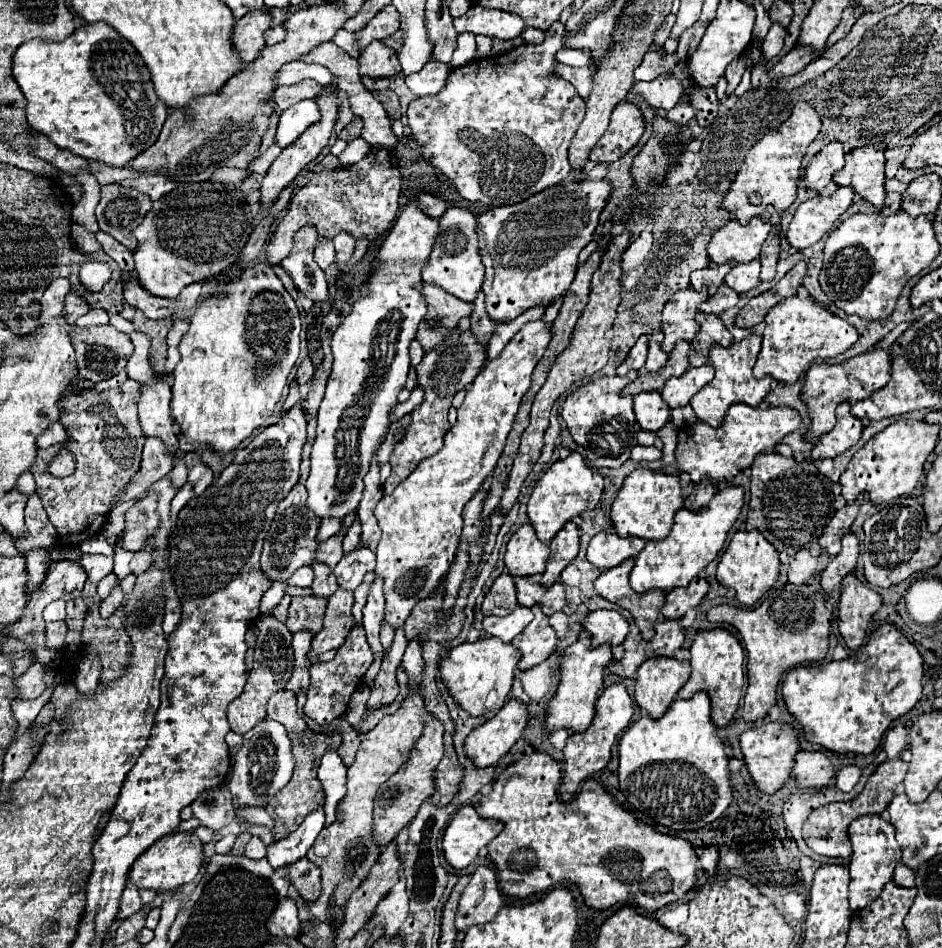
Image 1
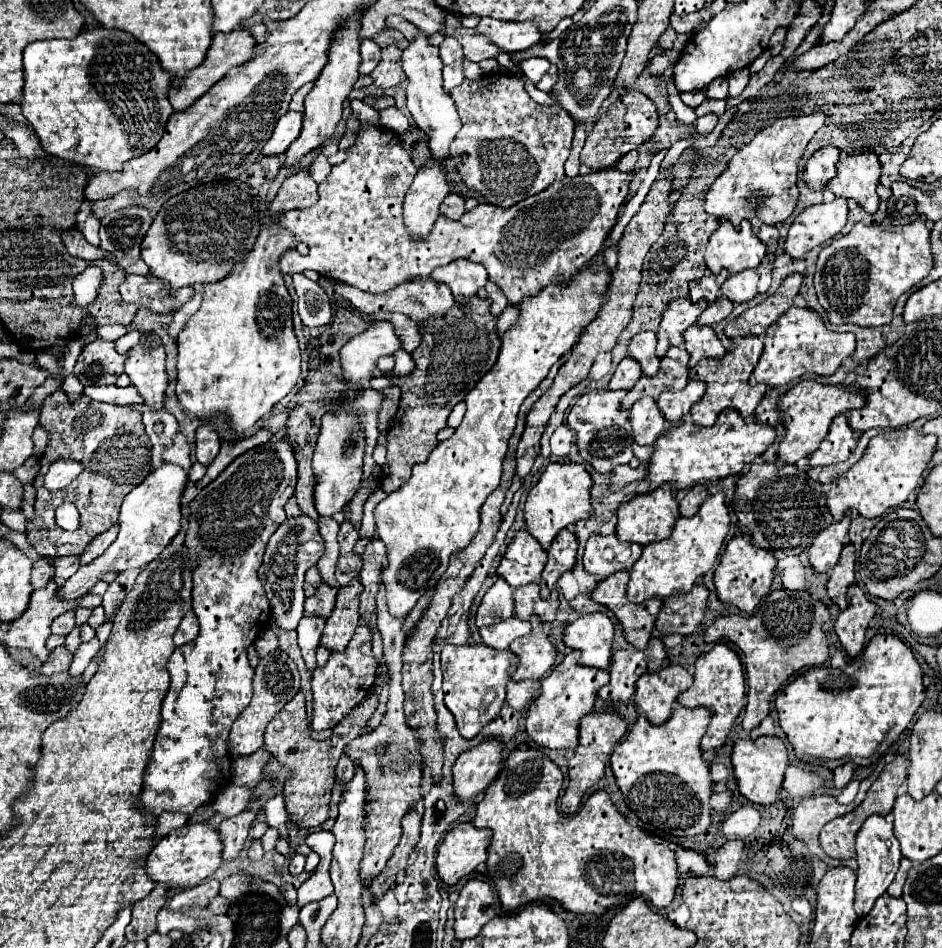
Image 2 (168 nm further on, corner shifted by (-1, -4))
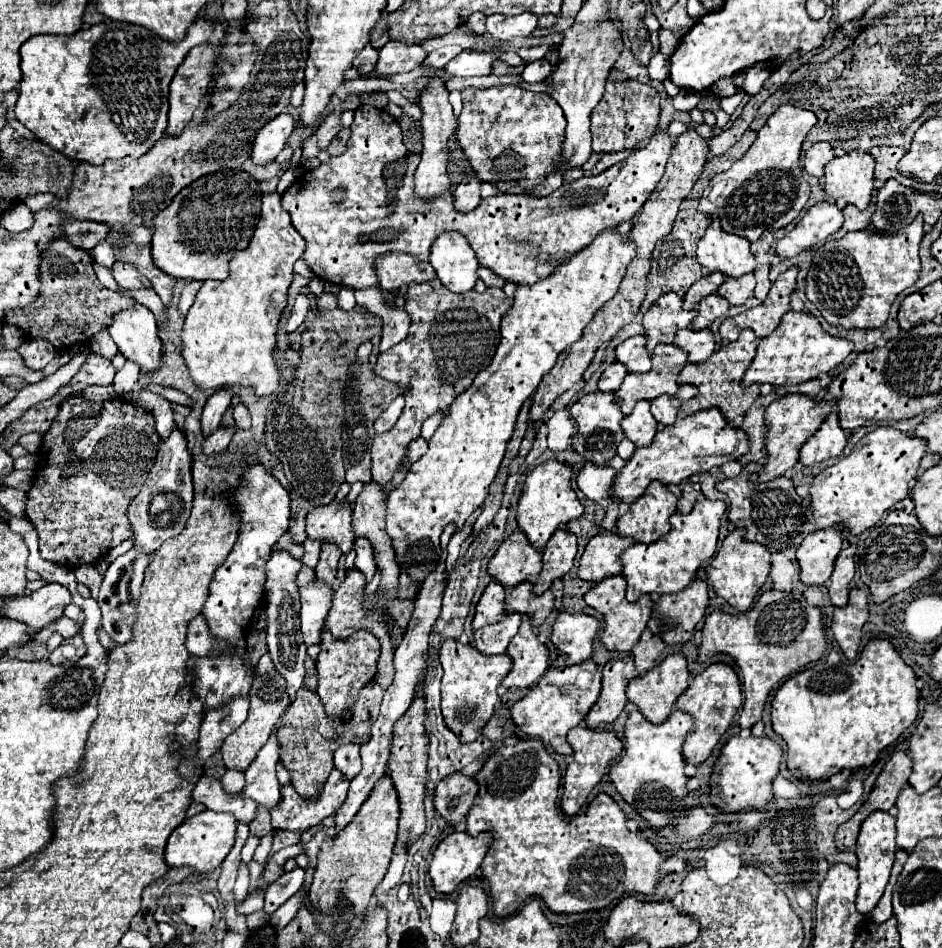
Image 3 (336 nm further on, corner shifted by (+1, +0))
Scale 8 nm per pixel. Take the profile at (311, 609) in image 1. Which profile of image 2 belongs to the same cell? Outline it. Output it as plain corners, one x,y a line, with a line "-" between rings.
320,582
318,588
316,588
316,594
310,596
310,598
306,598
306,610
304,610
304,614
318,614
318,616
328,618
332,614
332,608
334,608
336,594
338,594
336,586

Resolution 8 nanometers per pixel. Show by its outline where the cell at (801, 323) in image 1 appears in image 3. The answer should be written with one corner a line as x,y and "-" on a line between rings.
786,312
780,326
766,338
760,340
756,356
744,374
744,384
750,386
754,382
758,384
774,384
774,386
784,386
784,384
800,384
812,378
818,378
820,374
830,372
834,366
846,360
846,356
854,350
852,342
846,338
838,338
828,334
816,316
806,314
806,312

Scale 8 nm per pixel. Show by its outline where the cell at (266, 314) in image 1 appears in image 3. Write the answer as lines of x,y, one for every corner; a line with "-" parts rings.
268,194
264,196
262,200
262,214
260,214
260,222
256,226
256,232
254,232
254,238
250,242
250,246
242,252
238,252
232,260
230,260
230,276
222,282
214,282
214,280
206,280
202,284
202,288
198,290
196,298
194,298
194,304
190,306
188,314
186,314
186,320
184,320
184,328
182,328
182,358
186,362
186,368
190,372
190,378
192,382
198,386
198,388
252,388
256,392
258,398
262,396
268,396
272,392
276,392
278,388
282,388
284,384
288,384
284,380
284,374
286,370
282,370
278,366
278,358
276,358
276,328
278,328
278,322
282,318
282,312
286,308
286,294
288,294
288,286
292,282
292,266
294,262
302,256
304,252
304,238
298,234
298,230
292,226
290,222
290,214
280,206
280,194

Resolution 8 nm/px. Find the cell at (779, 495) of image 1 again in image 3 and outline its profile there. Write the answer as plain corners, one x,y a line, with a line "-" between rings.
750,462
742,468
742,472
736,478
726,478
724,482
718,482
718,490
726,492
730,498
728,508
728,520
736,528
746,528
746,540
764,544
770,552
780,552
790,548
792,540
796,540
802,534
802,528
806,522
810,522
812,512
810,506
804,506
804,498
798,496
796,484
788,476
778,476
770,482
752,482
750,474
760,472
762,466
756,462

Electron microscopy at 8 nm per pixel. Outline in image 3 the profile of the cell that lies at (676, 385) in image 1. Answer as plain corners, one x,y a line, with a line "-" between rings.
662,394
660,398
654,398
654,400
652,400
652,414
654,414
654,418
656,418
660,424
668,426
668,424
672,424
672,422
676,420
682,402
684,402
684,400
682,400
680,396

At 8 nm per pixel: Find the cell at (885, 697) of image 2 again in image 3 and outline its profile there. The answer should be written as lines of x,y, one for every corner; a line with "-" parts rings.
886,638
870,640
854,662
840,662
836,666
816,664
788,678
772,700
772,728
786,742
788,768
796,776
820,780
832,768
860,768
870,766
876,756
896,742
896,738
916,720
918,716
918,688
914,670
900,658
896,648

